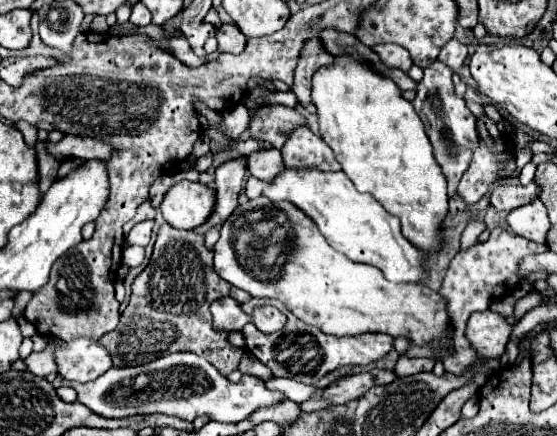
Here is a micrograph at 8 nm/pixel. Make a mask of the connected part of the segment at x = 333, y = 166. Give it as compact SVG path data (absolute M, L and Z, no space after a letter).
M309 127L295 129L285 147L281 149L283 161L289 169L317 167L321 171L339 171L341 165L333 157L331 147L317 137Z

